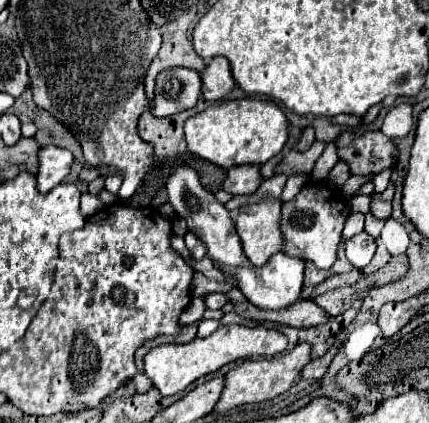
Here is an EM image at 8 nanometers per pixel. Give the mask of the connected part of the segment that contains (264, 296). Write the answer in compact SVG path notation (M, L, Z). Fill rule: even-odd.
M180 166L174 170L168 178L168 202L174 206L176 214L188 222L188 230L198 236L200 242L208 248L208 258L214 262L218 270L228 274L230 278L236 280L238 288L242 294L258 308L268 308L268 310L280 310L284 306L294 304L300 298L302 292L302 280L304 280L304 262L300 258L288 256L284 252L278 252L266 262L266 266L254 266L244 250L242 242L236 234L234 222L230 218L230 212L218 204L212 192L204 190L196 172L188 166Z

